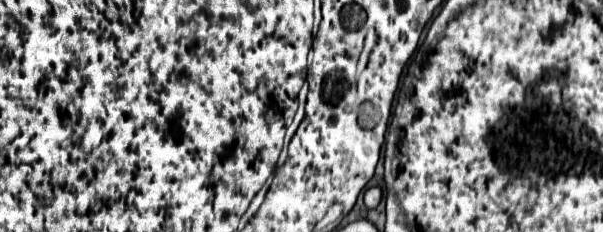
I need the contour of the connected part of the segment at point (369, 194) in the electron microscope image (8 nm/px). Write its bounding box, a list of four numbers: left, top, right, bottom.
[364,187,382,209]

